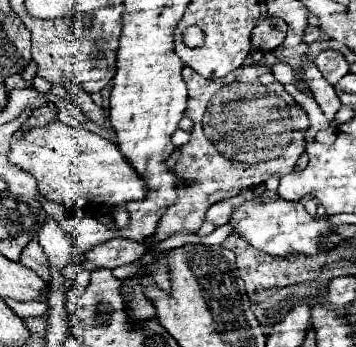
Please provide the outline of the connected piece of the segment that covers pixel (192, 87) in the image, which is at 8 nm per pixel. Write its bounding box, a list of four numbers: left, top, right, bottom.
[77,65,307,271]

